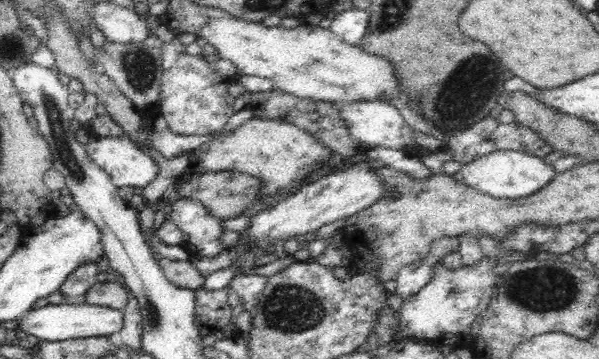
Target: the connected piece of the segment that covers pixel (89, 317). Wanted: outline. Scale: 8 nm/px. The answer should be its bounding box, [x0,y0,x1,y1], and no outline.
[17,304,124,341]

